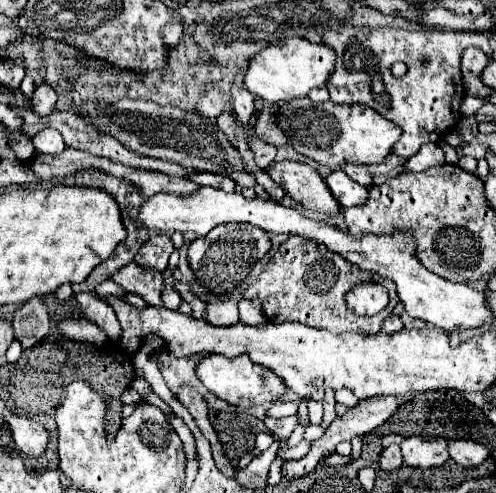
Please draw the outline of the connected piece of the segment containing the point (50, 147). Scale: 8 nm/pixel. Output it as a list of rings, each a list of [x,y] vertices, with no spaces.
[[[50,127],[36,133],[32,137],[32,145],[34,145],[36,153],[48,153],[48,155],[58,155],[60,151],[66,149],[62,135],[56,129],[50,129]]]

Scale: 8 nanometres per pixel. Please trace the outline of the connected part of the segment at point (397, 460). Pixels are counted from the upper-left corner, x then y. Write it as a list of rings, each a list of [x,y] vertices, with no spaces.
[[[392,443],[390,447],[386,447],[384,451],[382,451],[382,467],[384,467],[384,471],[394,471],[394,469],[398,469],[400,465],[402,465],[402,453],[400,453],[400,445],[396,445],[396,443]]]

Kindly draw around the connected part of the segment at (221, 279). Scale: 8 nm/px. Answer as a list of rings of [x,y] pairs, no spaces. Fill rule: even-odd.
[[[218,225],[212,229],[210,237],[198,237],[188,247],[188,259],[190,267],[196,273],[196,279],[200,285],[210,289],[214,295],[222,295],[236,285],[244,281],[244,277],[250,273],[252,265],[262,259],[270,251],[272,243],[268,235],[262,229],[256,229],[254,225]]]

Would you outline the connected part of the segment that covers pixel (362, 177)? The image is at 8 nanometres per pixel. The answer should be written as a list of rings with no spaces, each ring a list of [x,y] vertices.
[[[346,165],[344,171],[346,171],[346,175],[348,175],[352,181],[356,181],[356,183],[368,187],[368,189],[374,185],[374,183],[372,183],[372,175],[368,173],[368,169],[366,169],[364,165]]]

